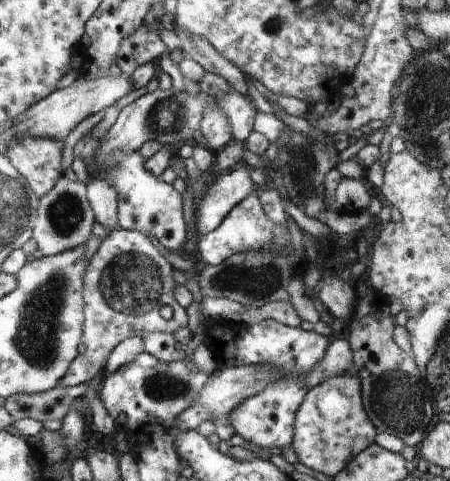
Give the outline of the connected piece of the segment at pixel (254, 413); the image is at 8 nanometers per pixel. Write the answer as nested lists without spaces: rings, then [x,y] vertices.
[[[267,319],[256,324],[241,324],[241,326],[241,330],[236,330],[230,324],[221,323],[217,330],[212,331],[211,336],[222,342],[220,360],[231,360],[237,366],[249,364],[275,366],[282,375],[260,394],[246,399],[230,412],[227,418],[235,427],[236,436],[240,435],[259,447],[282,449],[292,443],[295,413],[308,390],[306,371],[325,355],[331,339],[315,331],[303,330],[301,326],[292,328]]]

